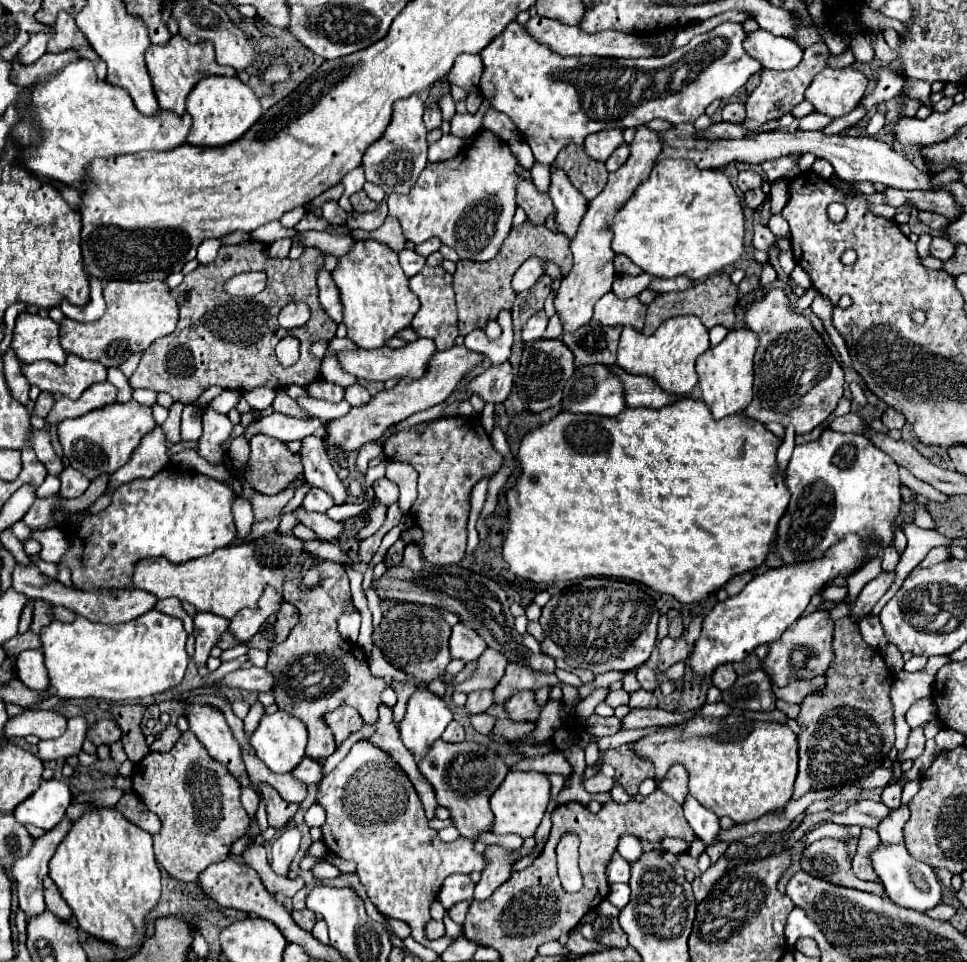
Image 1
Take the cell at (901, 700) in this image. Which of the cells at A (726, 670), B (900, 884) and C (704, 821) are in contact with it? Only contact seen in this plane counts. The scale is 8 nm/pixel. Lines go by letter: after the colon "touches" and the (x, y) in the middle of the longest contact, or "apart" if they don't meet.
A: apart
B: apart
C: apart

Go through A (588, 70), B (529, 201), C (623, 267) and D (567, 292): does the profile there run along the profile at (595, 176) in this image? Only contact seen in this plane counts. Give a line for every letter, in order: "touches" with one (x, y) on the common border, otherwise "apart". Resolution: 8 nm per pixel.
A: touches (561, 149)
B: apart
C: apart
D: touches (602, 189)

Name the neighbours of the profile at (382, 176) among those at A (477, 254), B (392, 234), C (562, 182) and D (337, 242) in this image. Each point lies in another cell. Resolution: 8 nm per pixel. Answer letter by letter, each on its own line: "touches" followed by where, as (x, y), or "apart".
A: touches (412, 185)
B: apart
C: apart
D: apart

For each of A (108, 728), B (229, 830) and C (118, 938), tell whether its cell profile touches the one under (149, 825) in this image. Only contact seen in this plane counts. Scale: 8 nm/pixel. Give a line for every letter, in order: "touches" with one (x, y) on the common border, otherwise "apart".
A: apart
B: touches (149, 811)
C: touches (131, 821)

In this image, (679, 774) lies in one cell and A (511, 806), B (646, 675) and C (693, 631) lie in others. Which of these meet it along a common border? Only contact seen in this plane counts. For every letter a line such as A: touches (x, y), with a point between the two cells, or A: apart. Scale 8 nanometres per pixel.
A: apart
B: apart
C: apart

